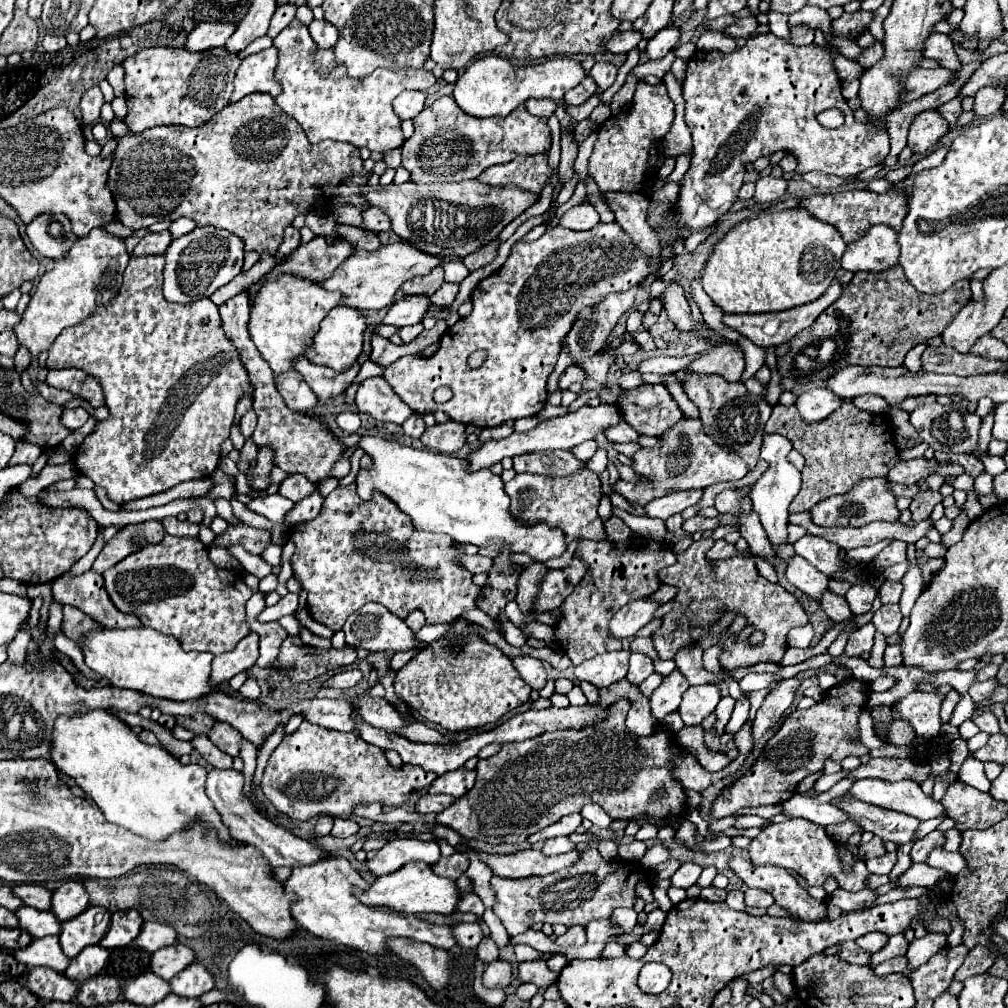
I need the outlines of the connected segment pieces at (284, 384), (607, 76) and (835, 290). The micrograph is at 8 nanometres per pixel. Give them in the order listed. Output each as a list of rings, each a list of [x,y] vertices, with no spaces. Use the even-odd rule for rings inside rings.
[[[287,370],[287,372],[279,374],[279,376],[275,376],[275,386],[277,386],[279,394],[283,396],[283,400],[287,402],[287,406],[291,410],[309,412],[319,402],[317,396],[307,386],[307,382],[295,370]]]
[[[597,62],[589,74],[591,74],[591,78],[597,82],[597,86],[601,90],[607,90],[615,82],[617,66],[613,66],[611,62]]]
[[[835,280],[835,284],[831,284],[831,288],[827,288],[827,292],[815,300],[815,304],[807,304],[807,306],[799,306],[799,308],[791,308],[791,312],[773,312],[771,316],[739,316],[739,314],[725,314],[723,316],[723,324],[731,330],[737,330],[741,336],[745,336],[747,340],[751,340],[753,344],[757,344],[759,348],[773,348],[773,346],[781,346],[785,344],[789,338],[793,338],[795,334],[799,334],[801,330],[809,328],[813,324],[813,320],[827,308],[831,306],[839,296],[841,296],[843,288],[839,286],[839,282]]]

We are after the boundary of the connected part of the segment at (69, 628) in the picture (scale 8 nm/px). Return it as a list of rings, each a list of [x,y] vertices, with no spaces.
[[[63,606],[63,634],[71,640],[83,640],[83,636],[87,636],[87,632],[91,630],[99,630],[101,626],[95,624],[95,620],[91,620],[89,616],[83,616],[83,612],[79,612],[77,608],[71,606]]]

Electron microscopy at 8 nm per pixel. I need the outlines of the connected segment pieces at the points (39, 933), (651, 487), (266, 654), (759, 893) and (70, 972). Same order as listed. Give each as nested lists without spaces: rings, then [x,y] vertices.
[[[23,906],[23,908],[19,908],[17,916],[19,916],[19,926],[23,930],[27,930],[33,938],[61,934],[61,922],[51,912],[41,912],[31,906]]]
[[[683,416],[675,426],[671,426],[665,434],[661,434],[659,446],[639,448],[639,452],[631,456],[631,462],[633,462],[631,468],[639,478],[639,482],[625,482],[619,478],[613,490],[633,506],[645,506],[647,502],[659,496],[667,496],[671,492],[707,488],[715,482],[741,480],[749,472],[743,458],[715,446],[715,442],[701,430],[701,422],[689,416]]]
[[[277,622],[261,624],[259,630],[259,660],[257,664],[263,668],[269,668],[275,664],[275,656],[279,654],[279,644],[283,638],[287,638],[287,632]]]
[[[749,888],[747,892],[745,892],[745,904],[750,907],[759,907],[759,908],[767,908],[767,906],[771,906],[774,904],[774,898],[771,894],[767,894],[765,890]]]
[[[101,946],[85,948],[79,956],[75,956],[75,960],[71,960],[69,968],[65,970],[65,976],[75,980],[77,984],[83,984],[89,978],[97,976],[105,968],[107,960],[109,960],[109,950]]]

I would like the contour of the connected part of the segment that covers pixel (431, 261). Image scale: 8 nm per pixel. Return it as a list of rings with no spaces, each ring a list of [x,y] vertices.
[[[389,242],[387,246],[381,246],[377,252],[353,250],[353,254],[347,260],[343,260],[327,280],[319,282],[319,286],[325,290],[341,292],[341,304],[349,308],[381,310],[393,302],[397,288],[405,280],[413,276],[423,276],[439,264],[443,264],[439,256],[427,256],[425,252],[419,252],[417,248],[411,248],[411,244],[407,242]]]

